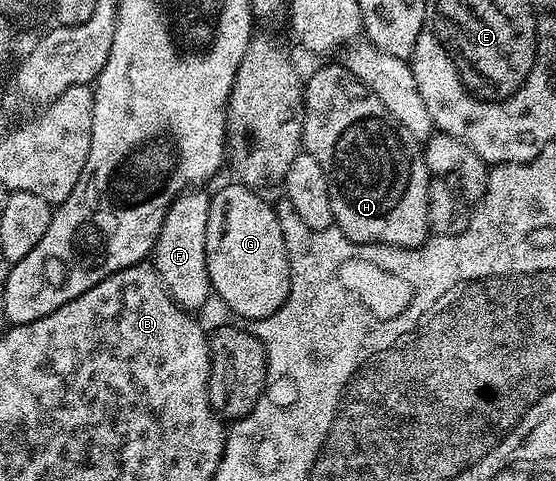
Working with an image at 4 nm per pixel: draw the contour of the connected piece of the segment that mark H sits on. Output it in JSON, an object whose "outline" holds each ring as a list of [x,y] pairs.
{"outline":[[[341,64],[335,66],[322,66],[311,78],[307,77],[302,91],[302,103],[306,111],[304,112],[304,124],[302,125],[302,144],[305,153],[316,156],[316,161],[320,163],[320,168],[324,168],[324,176],[328,180],[328,192],[332,200],[332,212],[337,229],[348,240],[361,242],[363,244],[381,244],[384,246],[402,246],[405,250],[415,250],[418,246],[426,243],[428,235],[431,233],[430,221],[428,220],[428,200],[430,199],[430,187],[432,185],[432,175],[430,169],[426,167],[424,156],[420,152],[420,142],[404,128],[384,108],[382,101],[368,89],[363,82],[358,82],[353,74],[346,71],[346,67]]]}

